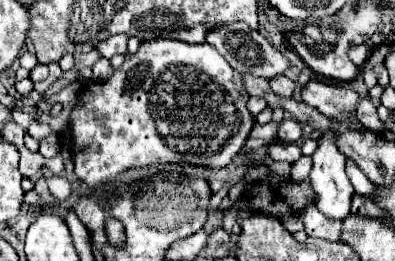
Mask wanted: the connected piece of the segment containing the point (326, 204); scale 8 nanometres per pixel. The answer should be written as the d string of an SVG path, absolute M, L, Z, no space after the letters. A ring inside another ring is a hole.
M326 134L318 140L318 150L312 156L312 170L310 170L310 184L316 194L316 206L328 220L344 220L350 214L350 200L354 196L354 188L344 172L346 156L340 154L336 144L332 142L334 136Z

